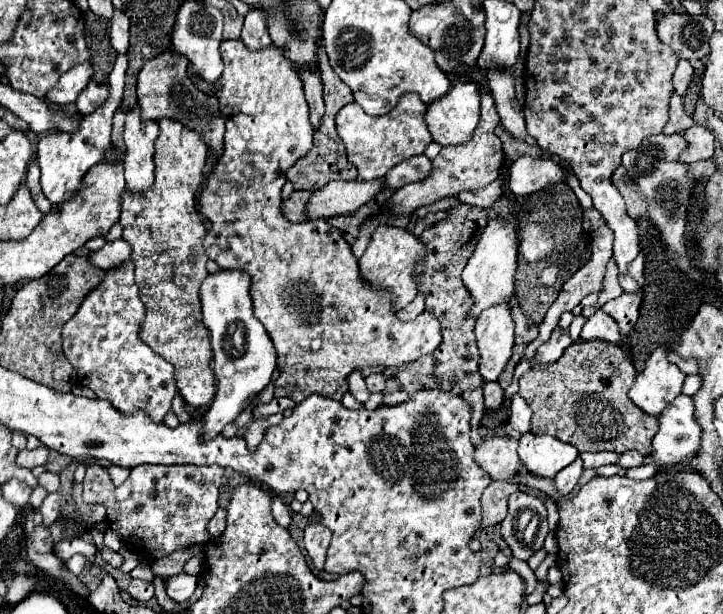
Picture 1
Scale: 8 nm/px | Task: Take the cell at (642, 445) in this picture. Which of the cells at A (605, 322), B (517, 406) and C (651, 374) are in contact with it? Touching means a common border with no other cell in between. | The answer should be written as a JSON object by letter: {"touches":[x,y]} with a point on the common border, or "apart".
{"A":{"touches":[600,340]},"B":{"touches":[529,407]},"C":{"touches":[634,402]}}

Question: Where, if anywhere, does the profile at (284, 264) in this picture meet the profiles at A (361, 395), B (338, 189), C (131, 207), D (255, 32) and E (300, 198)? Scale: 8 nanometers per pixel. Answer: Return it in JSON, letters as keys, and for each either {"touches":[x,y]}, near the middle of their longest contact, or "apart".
{"A":{"touches":[349,377]},"B":{"touches":[318,219]},"C":{"touches":[197,205]},"D":{"touches":[253,50]},"E":{"touches":[287,218]}}

